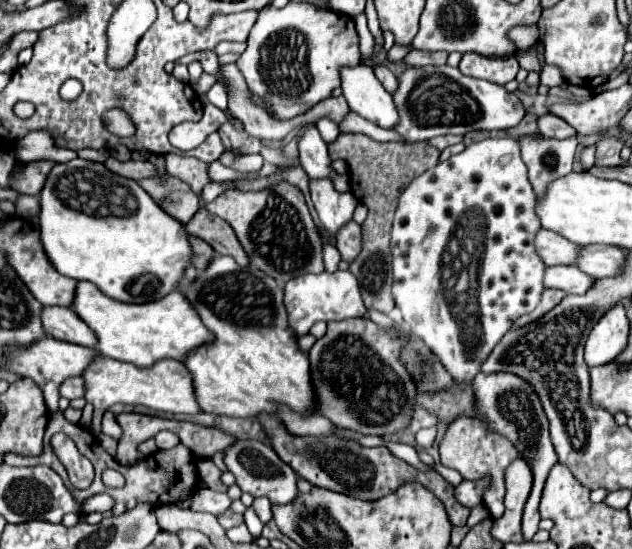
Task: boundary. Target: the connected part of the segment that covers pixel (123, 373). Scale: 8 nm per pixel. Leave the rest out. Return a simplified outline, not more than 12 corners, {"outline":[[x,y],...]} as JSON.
{"outline":[[96,358],[82,376],[102,414],[123,402],[158,412],[200,414],[182,362],[150,368]]}

